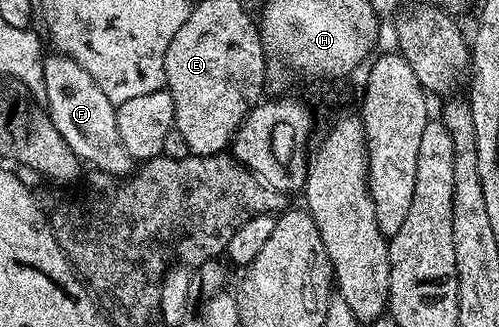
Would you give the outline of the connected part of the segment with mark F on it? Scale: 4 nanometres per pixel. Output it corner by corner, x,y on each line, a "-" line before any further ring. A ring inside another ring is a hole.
61,55
47,56
42,62
41,88
46,88
44,108
49,113
54,126
68,147
91,170
108,173
113,177
129,177
136,168
132,155
128,155
128,147
124,147
124,139
120,139
120,127
116,127
116,106
100,91
100,83
80,67
70,57

